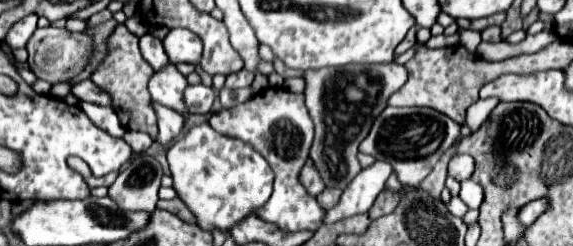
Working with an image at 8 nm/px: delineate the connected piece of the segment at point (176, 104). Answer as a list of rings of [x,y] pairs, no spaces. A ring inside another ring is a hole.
[[[173,64],[163,68],[161,72],[155,72],[153,78],[149,80],[151,98],[155,102],[159,102],[161,106],[173,108],[175,112],[179,112],[185,118],[191,114],[189,108],[185,108],[185,102],[183,102],[183,92],[185,92],[187,86],[189,86],[187,78]]]

